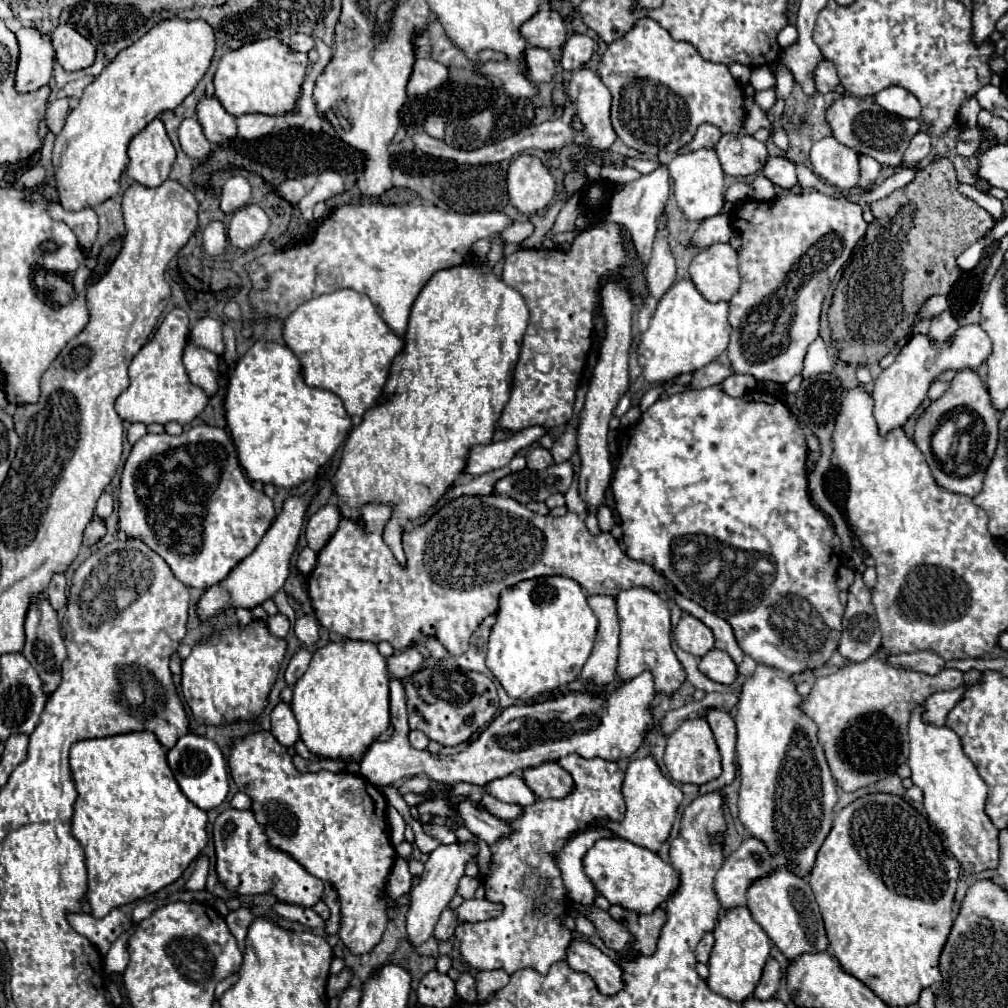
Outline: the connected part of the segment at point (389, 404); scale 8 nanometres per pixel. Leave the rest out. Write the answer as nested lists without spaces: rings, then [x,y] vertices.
[[[491,238],[477,240],[469,248],[469,260],[435,272],[423,286],[411,308],[409,326],[403,336],[405,346],[393,360],[383,400],[369,408],[363,414],[363,422],[351,430],[335,472],[335,492],[341,500],[343,518],[359,520],[357,510],[363,504],[393,504],[393,518],[385,526],[383,540],[401,564],[405,564],[401,548],[403,528],[407,522],[423,516],[463,474],[471,446],[491,442],[495,422],[509,402],[513,364],[519,360],[529,310],[521,294],[495,274],[489,264],[489,252]]]

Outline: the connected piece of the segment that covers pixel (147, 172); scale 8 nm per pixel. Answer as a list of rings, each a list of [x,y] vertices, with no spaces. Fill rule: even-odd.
[[[155,118],[151,124],[147,124],[131,142],[129,142],[129,164],[127,164],[127,176],[133,178],[133,182],[155,188],[161,186],[171,170],[171,164],[175,160],[175,148],[165,134],[163,122]]]

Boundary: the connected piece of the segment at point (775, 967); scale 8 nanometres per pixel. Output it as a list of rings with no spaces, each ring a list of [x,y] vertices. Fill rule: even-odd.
[[[769,958],[767,964],[765,964],[761,982],[757,984],[753,996],[759,998],[759,1000],[769,1000],[779,990],[779,984],[781,984],[781,968],[779,968],[779,962],[775,958]]]

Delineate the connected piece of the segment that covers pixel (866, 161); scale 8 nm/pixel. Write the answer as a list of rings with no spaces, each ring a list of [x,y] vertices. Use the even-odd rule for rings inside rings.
[[[859,156],[859,166],[861,166],[861,178],[859,178],[859,188],[869,190],[877,184],[881,164],[869,156]]]

